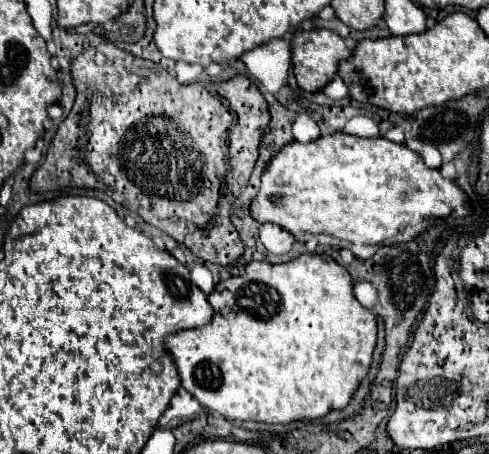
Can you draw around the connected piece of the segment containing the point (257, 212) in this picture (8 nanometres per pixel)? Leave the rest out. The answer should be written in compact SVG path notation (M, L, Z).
M332 133L306 145L294 141L288 143L288 147L282 147L278 155L270 159L262 175L262 187L254 197L250 211L258 223L276 223L296 239L314 235L318 241L338 243L358 259L370 259L384 245L414 241L434 227L434 219L448 215L468 217L472 213L472 205L468 195L454 181L442 177L438 169L426 167L422 157L406 145L392 143L386 137L366 139Z

